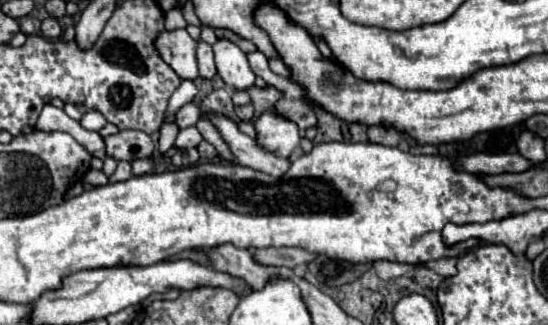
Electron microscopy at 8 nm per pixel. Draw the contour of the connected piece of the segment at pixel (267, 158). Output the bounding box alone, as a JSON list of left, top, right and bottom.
[208,113,292,177]

